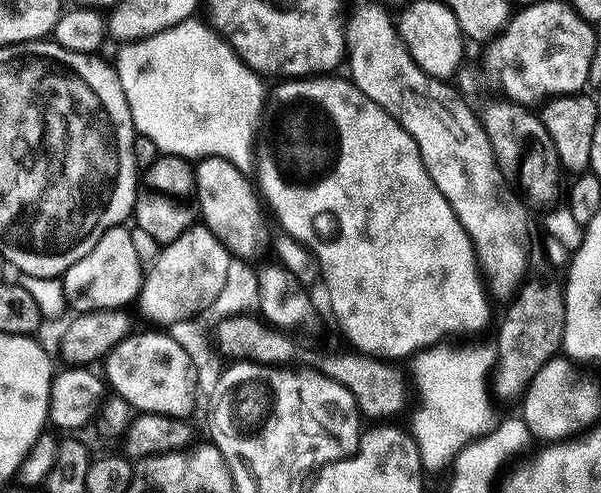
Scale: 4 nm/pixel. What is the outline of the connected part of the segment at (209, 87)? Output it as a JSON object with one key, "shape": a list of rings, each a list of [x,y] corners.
{"shape":[[[192,17],[173,25],[169,29],[161,29],[161,33],[153,33],[144,39],[135,39],[132,43],[124,43],[118,49],[119,56],[113,59],[115,71],[119,74],[121,89],[125,89],[125,101],[129,101],[129,113],[133,117],[133,125],[140,136],[143,135],[164,155],[179,155],[188,161],[198,161],[209,157],[229,159],[233,165],[247,169],[253,163],[253,144],[257,139],[255,122],[259,114],[265,111],[265,91],[263,95],[264,80],[255,71],[247,66],[239,55],[231,48],[231,44],[224,41],[219,33],[213,30],[206,22],[198,23],[198,18]]]}

